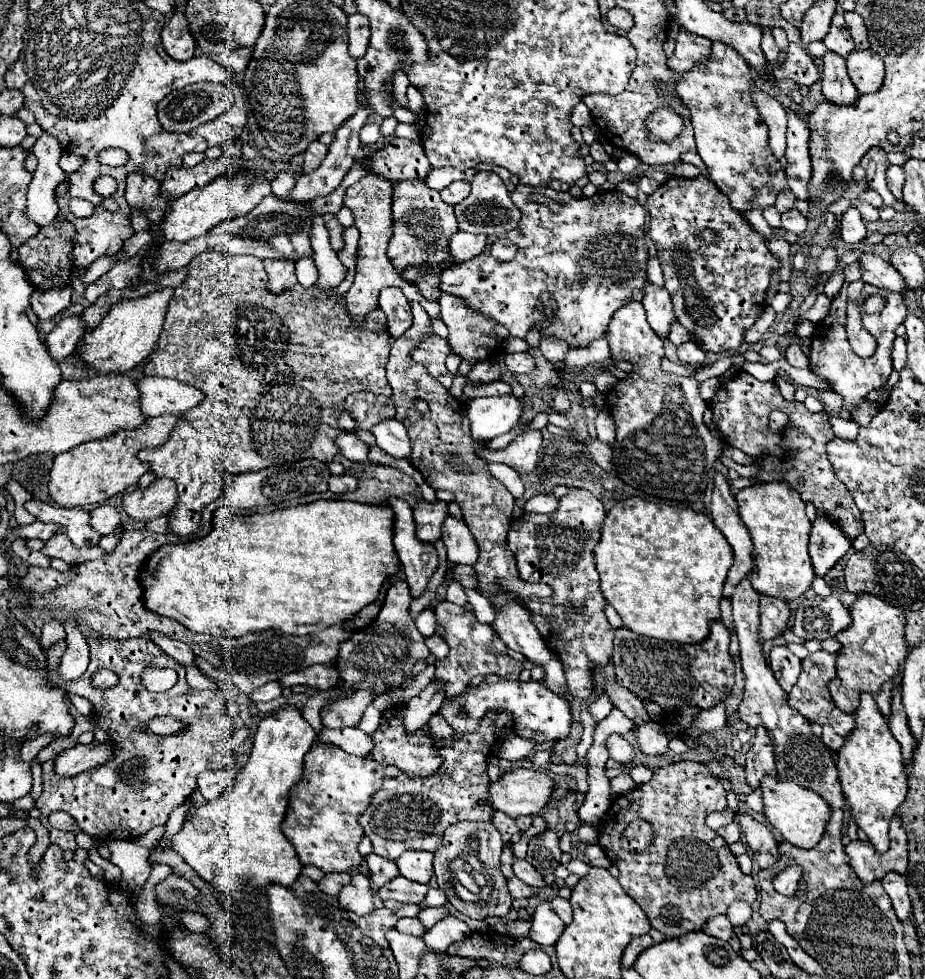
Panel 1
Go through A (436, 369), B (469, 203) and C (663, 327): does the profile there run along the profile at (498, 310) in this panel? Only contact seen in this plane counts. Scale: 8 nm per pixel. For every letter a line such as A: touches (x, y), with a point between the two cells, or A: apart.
A: apart
B: touches (517, 208)
C: touches (643, 291)

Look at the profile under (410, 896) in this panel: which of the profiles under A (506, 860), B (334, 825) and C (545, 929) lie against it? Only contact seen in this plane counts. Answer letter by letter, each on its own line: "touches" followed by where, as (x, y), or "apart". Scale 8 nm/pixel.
A: apart
B: apart
C: apart

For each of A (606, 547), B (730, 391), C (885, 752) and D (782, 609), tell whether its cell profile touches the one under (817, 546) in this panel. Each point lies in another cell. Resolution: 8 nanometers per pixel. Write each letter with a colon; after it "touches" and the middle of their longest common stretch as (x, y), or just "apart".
A: apart
B: touches (836, 525)
C: apart
D: apart

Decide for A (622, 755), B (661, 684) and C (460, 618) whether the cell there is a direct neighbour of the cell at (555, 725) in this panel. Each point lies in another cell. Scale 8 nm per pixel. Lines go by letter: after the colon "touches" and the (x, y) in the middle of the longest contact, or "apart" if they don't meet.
A: apart
B: apart
C: touches (459, 693)

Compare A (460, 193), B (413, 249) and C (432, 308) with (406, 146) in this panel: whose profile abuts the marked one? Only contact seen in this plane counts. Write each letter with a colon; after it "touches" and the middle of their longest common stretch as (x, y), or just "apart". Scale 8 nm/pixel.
A: apart
B: touches (409, 179)
C: touches (380, 176)

